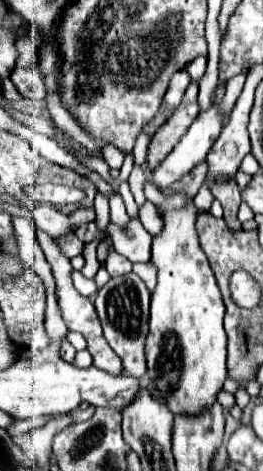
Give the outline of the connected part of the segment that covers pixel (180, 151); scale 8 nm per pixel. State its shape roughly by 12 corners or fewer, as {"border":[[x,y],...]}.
{"border":[[216,105],[200,113],[178,147],[150,171],[166,191],[192,173],[218,139],[226,119]]}

